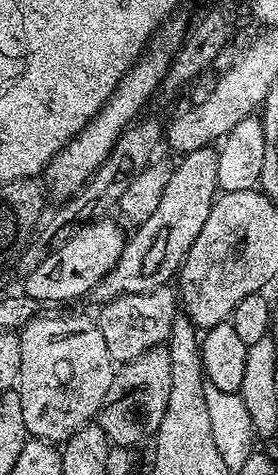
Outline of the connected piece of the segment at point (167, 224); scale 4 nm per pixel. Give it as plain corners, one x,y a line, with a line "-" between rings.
207,146
185,152
179,160
180,165
172,168
172,177
166,184
158,210
154,210
154,214
146,218
146,222
138,225
133,236
131,233
125,239
118,262
94,285
90,293
91,299
107,302
126,294
149,292
169,283
179,273
218,196
220,158
215,147

